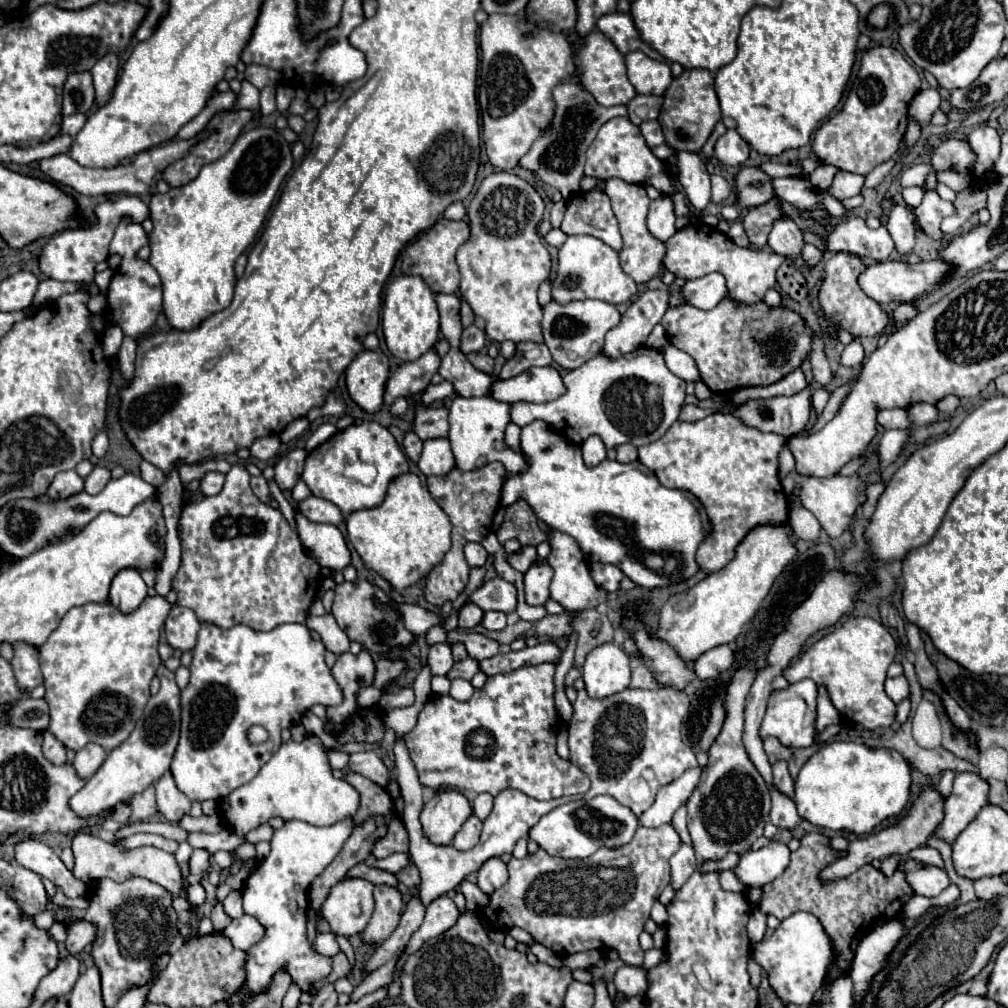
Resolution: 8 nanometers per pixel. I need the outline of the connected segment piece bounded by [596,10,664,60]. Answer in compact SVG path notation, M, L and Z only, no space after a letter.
M618 10L610 12L610 14L604 14L604 16L598 18L596 26L598 26L598 30L604 36L608 36L614 42L614 46L622 54L628 54L628 52L634 52L634 50L642 50L646 56L650 56L654 60L664 60L652 46L648 46L640 38L630 14L624 14L624 12L618 12Z

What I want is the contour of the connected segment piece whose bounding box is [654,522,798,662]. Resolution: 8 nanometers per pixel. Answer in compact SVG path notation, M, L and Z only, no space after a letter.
M790 522L780 526L754 526L736 546L736 556L728 566L708 574L690 590L674 594L662 606L660 628L654 636L666 640L686 662L694 662L700 654L714 646L734 642L754 618L780 570L784 570L784 566L796 556L798 550L790 538L792 532Z

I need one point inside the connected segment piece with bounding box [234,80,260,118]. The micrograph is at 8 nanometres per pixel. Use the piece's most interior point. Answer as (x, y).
(248, 98)

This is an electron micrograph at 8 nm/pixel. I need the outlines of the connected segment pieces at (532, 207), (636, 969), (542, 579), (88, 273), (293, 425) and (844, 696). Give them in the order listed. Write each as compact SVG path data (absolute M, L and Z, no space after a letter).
M494 172L488 178L484 178L474 198L470 200L468 206L470 238L456 252L456 262L462 274L460 296L472 306L476 316L484 318L486 334L496 342L502 340L542 342L540 330L542 308L538 304L536 292L552 270L550 252L546 250L542 238L536 232L536 226L542 220L542 212L544 212L542 196L524 178L510 172Z
M622 966L614 976L618 992L624 996L644 996L648 990L648 970L642 966Z
M536 560L524 574L524 592L530 606L542 606L548 600L548 586L552 580L552 568L546 560Z
M124 196L116 202L106 200L106 202L98 204L96 216L98 216L98 222L88 228L64 230L64 232L52 236L48 240L48 244L42 248L42 254L38 260L44 276L54 278L54 280L62 280L62 282L88 282L88 292L92 296L98 294L98 288L94 284L94 266L108 258L108 244L112 240L112 234L114 234L118 222L124 216L130 216L134 222L142 222L144 218L148 218L148 206L136 196Z
M306 417L298 418L291 422L279 438L282 443L287 443L302 435L309 427L310 423Z
M850 618L834 632L826 634L822 640L812 644L806 652L798 656L782 674L794 684L804 678L824 684L832 698L832 704L838 708L844 720L854 718L864 728L888 728L896 722L896 704L884 692L886 670L896 656L896 642L890 636L888 628L872 618Z

